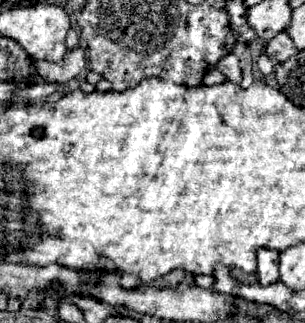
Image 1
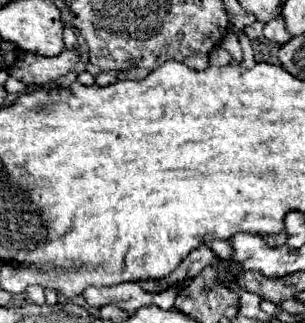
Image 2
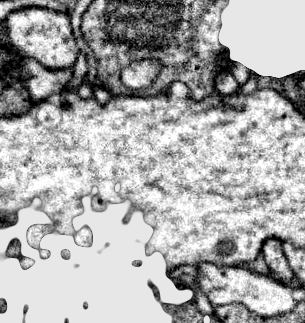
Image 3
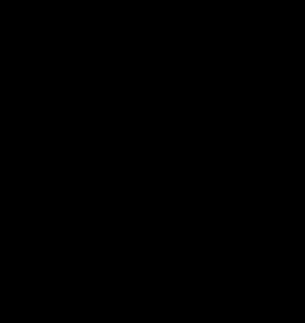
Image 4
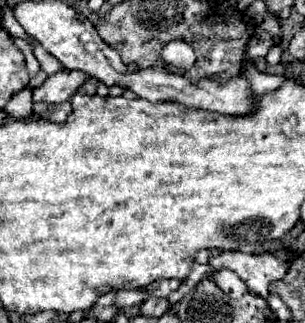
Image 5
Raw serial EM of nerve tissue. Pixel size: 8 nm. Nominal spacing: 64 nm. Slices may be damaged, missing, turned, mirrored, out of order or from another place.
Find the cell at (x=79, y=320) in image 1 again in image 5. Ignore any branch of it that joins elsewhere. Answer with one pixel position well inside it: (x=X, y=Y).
(x=153, y=307)

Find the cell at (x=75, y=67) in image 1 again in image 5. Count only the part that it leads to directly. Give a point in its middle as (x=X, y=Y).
(x=60, y=88)

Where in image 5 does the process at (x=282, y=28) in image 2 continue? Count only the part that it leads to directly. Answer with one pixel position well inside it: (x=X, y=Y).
(x=300, y=44)

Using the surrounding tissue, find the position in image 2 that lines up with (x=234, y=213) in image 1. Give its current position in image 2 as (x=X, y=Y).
(x=261, y=183)

